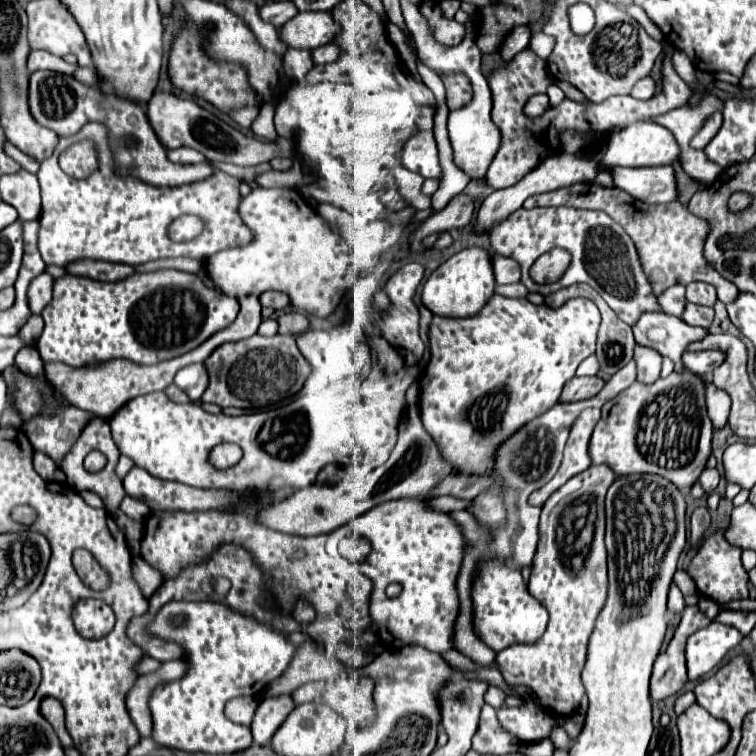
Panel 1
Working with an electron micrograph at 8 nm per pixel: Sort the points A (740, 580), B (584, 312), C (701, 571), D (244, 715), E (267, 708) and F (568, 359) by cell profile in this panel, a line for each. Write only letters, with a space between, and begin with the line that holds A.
A C
B F
D
E

